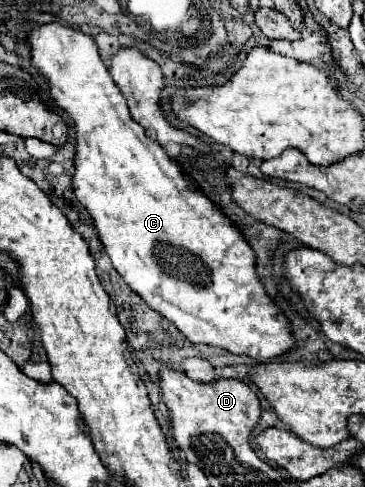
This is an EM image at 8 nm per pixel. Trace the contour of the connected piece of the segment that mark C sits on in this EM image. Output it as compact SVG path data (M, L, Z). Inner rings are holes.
M28 21L24 27L30 33L28 41L32 47L32 65L48 79L50 97L76 123L76 173L72 179L74 193L92 215L104 251L112 259L112 265L120 277L154 311L162 313L170 323L174 323L190 343L222 347L234 355L246 355L256 363L292 353L296 349L292 325L266 293L256 275L256 253L228 221L228 217L196 189L196 185L182 173L180 165L176 165L176 161L170 159L162 147L166 143L178 143L188 145L202 155L212 151L208 143L172 127L166 121L164 109L160 107L164 77L158 63L144 57L138 49L128 47L120 49L112 57L112 67L108 73L90 35L58 23L36 25ZM144 129L152 129L160 143L150 139Z

